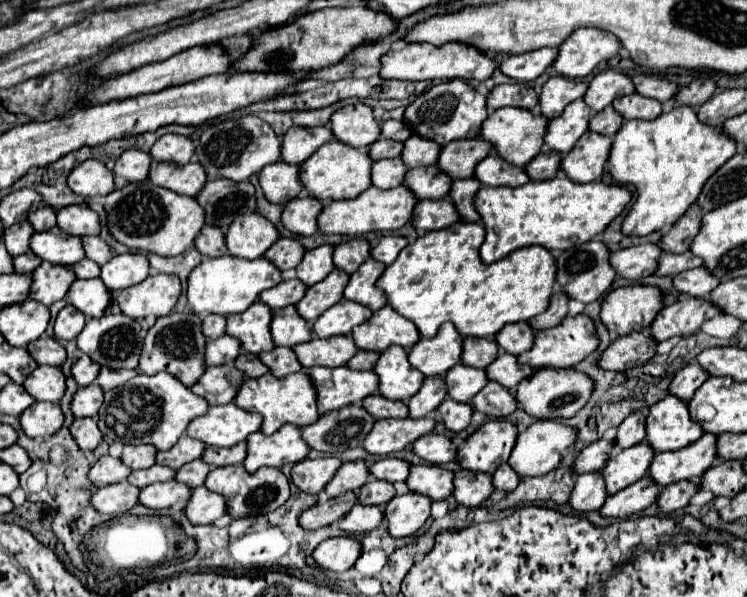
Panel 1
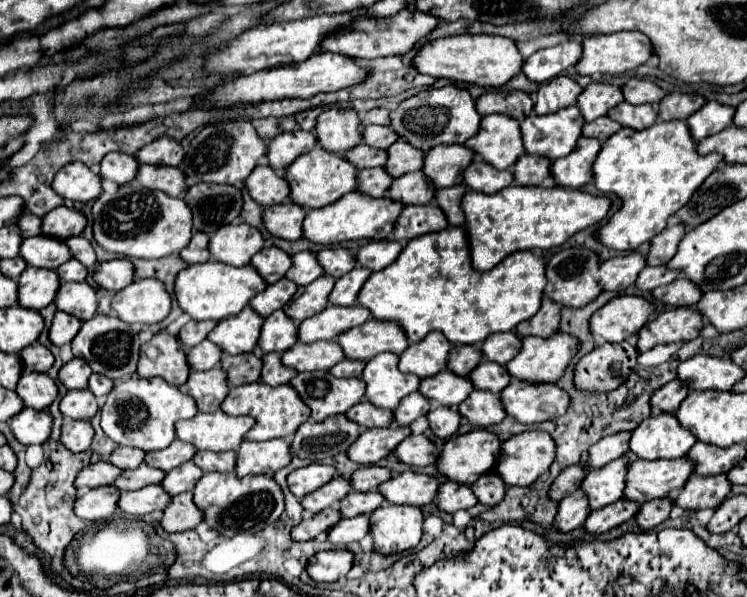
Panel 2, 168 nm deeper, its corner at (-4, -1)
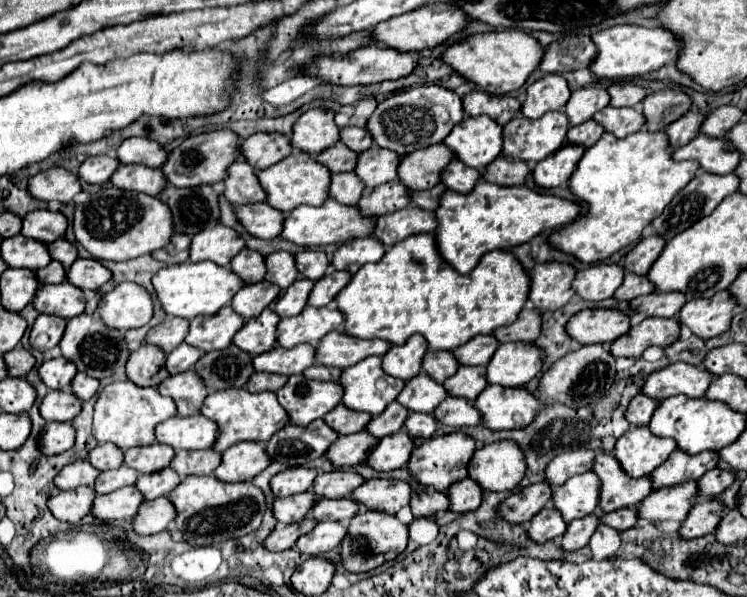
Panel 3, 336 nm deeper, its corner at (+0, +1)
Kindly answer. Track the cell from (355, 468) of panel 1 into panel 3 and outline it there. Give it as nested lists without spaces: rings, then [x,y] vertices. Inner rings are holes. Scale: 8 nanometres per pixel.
[[[300,492],[288,498],[276,498],[274,500],[274,516],[280,524],[292,524],[306,518],[306,512],[312,510],[316,504],[314,492]]]

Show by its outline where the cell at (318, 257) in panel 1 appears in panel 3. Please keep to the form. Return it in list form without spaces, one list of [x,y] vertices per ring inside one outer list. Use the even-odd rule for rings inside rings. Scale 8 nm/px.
[[[276,252],[276,254],[266,256],[266,268],[268,268],[266,280],[282,288],[290,286],[300,276],[294,256],[288,252]]]

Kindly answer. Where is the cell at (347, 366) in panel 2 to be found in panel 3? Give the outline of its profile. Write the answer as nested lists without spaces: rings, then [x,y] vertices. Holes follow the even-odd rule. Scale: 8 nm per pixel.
[[[314,364],[314,366],[308,368],[304,374],[306,374],[308,378],[314,378],[314,380],[334,380],[334,382],[338,382],[342,370],[340,370],[340,368],[328,368],[328,366]]]

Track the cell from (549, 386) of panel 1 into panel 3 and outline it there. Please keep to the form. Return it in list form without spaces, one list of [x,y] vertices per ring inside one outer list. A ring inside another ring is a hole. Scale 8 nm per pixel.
[[[490,384],[484,388],[480,398],[474,400],[474,406],[480,410],[488,428],[512,430],[532,424],[542,402],[526,388],[502,388]]]

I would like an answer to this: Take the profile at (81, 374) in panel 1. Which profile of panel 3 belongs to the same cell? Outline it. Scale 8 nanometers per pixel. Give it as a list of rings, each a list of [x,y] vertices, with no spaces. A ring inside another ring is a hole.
[[[54,358],[48,360],[40,366],[40,378],[44,380],[44,384],[52,390],[60,390],[60,388],[68,388],[72,378],[76,376],[76,366],[72,362],[68,362],[66,358]]]

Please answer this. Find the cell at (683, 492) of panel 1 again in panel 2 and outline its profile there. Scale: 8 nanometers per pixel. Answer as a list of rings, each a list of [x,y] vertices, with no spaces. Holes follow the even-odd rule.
[[[658,498],[658,500],[652,500],[648,504],[640,504],[634,520],[636,520],[638,528],[646,532],[646,530],[656,528],[660,522],[664,522],[668,518],[670,510],[672,510],[672,500],[670,498]]]

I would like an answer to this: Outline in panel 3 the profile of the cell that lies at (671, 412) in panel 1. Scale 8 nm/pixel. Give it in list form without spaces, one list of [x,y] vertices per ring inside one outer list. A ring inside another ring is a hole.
[[[630,426],[616,442],[616,458],[630,476],[640,478],[658,468],[676,448],[672,438],[658,438],[648,426]]]

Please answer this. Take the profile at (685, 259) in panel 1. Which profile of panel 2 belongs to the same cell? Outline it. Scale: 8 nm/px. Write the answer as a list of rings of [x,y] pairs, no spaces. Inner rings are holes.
[[[646,266],[640,274],[638,274],[638,280],[636,280],[636,288],[638,290],[654,290],[658,286],[664,286],[664,284],[670,284],[674,282],[676,278],[680,276],[680,272],[674,272],[674,270],[668,270],[666,266]]]

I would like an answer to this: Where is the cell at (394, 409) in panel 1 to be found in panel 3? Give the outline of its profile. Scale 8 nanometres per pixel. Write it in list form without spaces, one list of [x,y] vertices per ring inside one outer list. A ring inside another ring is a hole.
[[[340,404],[334,410],[330,410],[330,414],[324,416],[326,424],[330,428],[334,428],[338,434],[352,434],[352,432],[360,432],[366,430],[368,422],[372,420],[372,414],[368,412],[358,412],[358,410],[350,410],[348,406]]]

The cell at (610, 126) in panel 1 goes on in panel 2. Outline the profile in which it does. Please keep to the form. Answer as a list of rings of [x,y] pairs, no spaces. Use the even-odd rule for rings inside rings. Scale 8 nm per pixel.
[[[602,116],[602,118],[594,120],[594,122],[584,124],[584,128],[582,128],[582,136],[596,138],[596,140],[600,140],[600,142],[606,142],[606,140],[608,140],[614,132],[618,132],[620,128],[622,128],[622,126],[620,126],[618,122],[610,120],[608,116]]]

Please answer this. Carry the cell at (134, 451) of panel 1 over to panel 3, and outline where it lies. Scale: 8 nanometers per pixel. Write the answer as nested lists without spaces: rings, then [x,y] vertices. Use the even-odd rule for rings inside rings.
[[[98,444],[90,452],[88,462],[102,472],[112,470],[112,468],[120,468],[124,464],[124,452],[116,444]]]

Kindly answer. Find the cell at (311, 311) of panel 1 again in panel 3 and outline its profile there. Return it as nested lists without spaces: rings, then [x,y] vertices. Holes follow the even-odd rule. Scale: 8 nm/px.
[[[298,278],[292,286],[288,286],[288,288],[282,292],[280,300],[274,302],[274,306],[272,306],[274,312],[276,312],[280,318],[298,316],[298,314],[304,310],[306,302],[308,302],[308,296],[310,296],[310,292],[312,292],[312,286],[314,286],[314,282],[312,282],[310,278]]]

